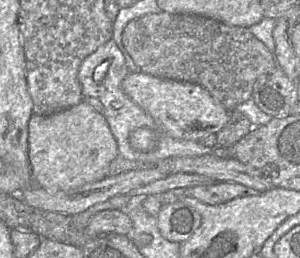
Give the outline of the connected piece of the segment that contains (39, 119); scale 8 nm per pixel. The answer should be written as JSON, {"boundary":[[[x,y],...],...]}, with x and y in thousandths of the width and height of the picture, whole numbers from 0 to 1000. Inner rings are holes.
{"boundary":[[[277,388],[250,411],[163,446],[107,442],[93,473],[93,593],[107,705],[160,744],[213,748],[357,686],[367,636],[393,609],[393,570],[347,446]]]}

